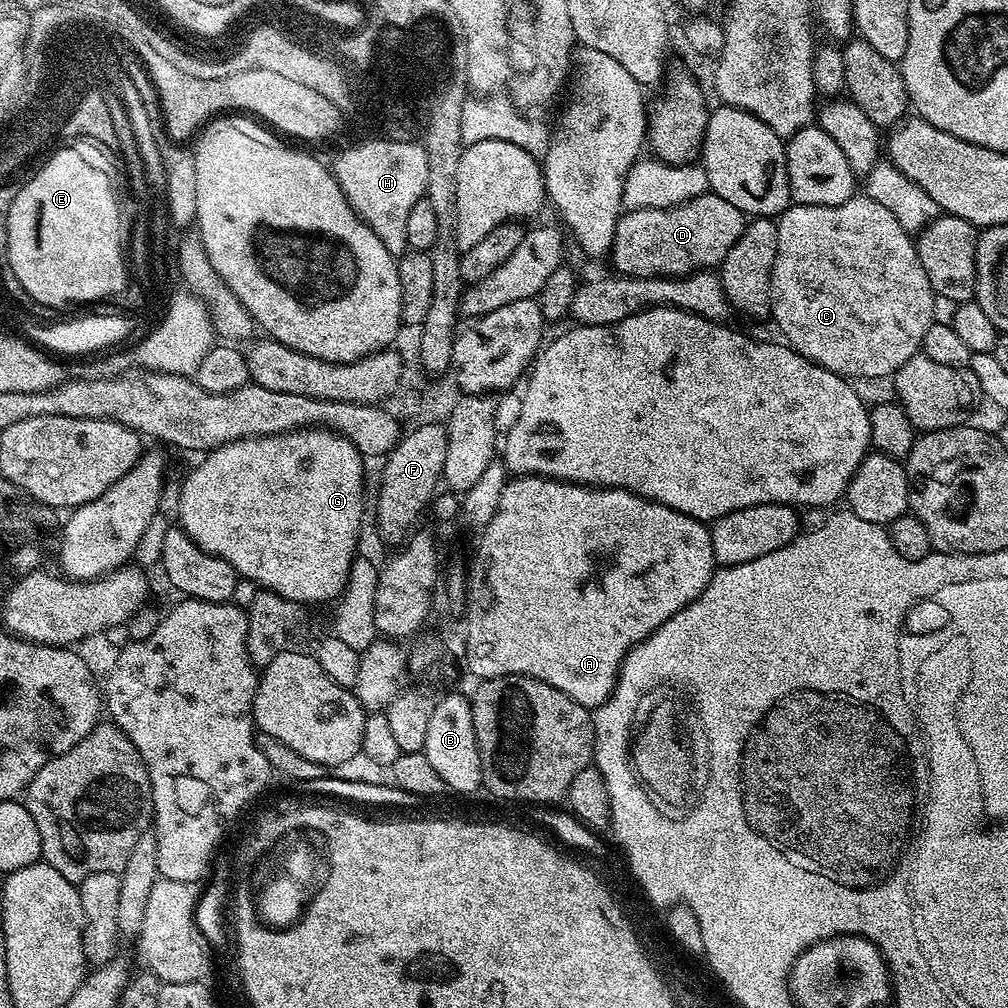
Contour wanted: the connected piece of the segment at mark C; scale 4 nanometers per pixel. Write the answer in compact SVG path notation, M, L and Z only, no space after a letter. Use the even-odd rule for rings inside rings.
M854 194L846 202L838 206L814 206L813 204L793 203L786 211L780 213L776 226L776 261L772 267L772 302L770 305L771 319L776 319L780 332L788 347L793 348L800 356L813 360L818 366L835 372L845 378L852 376L888 376L897 372L906 361L921 351L924 335L934 323L932 311L936 296L930 286L930 278L926 278L926 270L916 253L913 237L882 206L882 202L872 200L863 194Z

